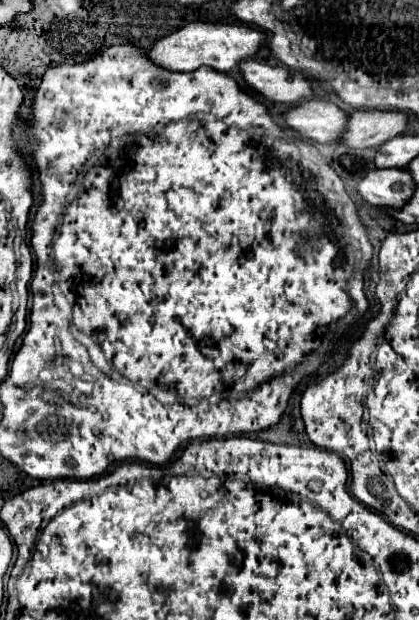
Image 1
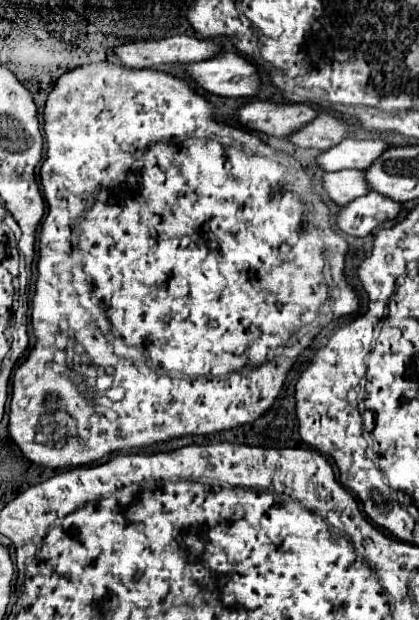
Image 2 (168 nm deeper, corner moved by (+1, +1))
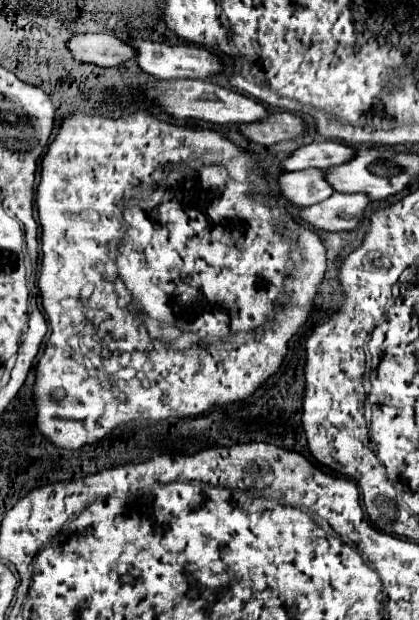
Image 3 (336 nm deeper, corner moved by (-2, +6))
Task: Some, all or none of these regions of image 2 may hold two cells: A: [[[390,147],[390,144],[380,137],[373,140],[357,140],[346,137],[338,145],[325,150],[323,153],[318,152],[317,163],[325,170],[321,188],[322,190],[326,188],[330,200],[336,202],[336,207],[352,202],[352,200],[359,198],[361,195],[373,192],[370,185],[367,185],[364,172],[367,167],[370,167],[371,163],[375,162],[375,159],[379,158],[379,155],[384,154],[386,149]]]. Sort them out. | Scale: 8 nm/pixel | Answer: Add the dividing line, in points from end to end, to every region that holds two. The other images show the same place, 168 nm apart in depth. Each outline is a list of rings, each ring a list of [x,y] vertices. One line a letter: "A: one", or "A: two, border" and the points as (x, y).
A: two, border (363, 172), (359, 169), (344, 168), (325, 173)

